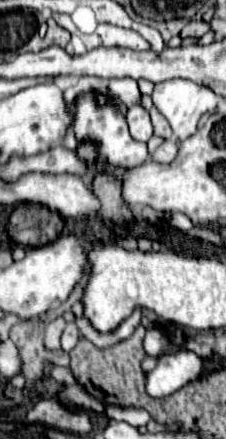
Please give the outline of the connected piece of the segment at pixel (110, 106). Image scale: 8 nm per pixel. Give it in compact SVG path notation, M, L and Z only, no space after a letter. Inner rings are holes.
M80 92L76 96L76 120L74 120L74 132L78 142L84 138L92 138L100 142L100 158L110 162L112 166L138 166L150 158L148 148L144 142L138 142L130 136L128 124L126 124L126 108L118 106L116 102L106 102L104 106L96 104L96 96L92 92Z

